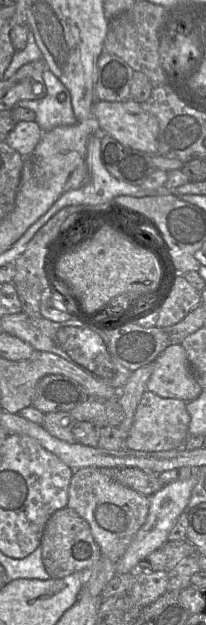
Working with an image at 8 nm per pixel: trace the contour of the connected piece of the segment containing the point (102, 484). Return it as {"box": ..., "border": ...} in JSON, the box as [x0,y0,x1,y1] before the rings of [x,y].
{"box":[67,467,150,563],"border":[[[85,467],[73,470],[67,507],[74,509],[80,517],[87,521],[102,555],[116,563],[123,556],[136,533],[145,523],[149,513],[150,498],[114,481],[107,475],[107,471],[96,467]]]}

